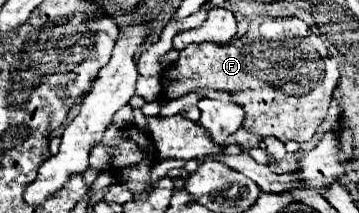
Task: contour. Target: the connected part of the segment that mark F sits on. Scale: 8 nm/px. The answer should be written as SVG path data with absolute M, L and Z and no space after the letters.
M266 16L260 20L258 40L242 36L228 46L214 42L188 44L180 52L178 66L168 66L162 72L162 88L166 100L180 98L200 88L226 90L234 94L236 102L244 108L244 128L258 138L276 136L282 142L306 142L326 118L338 78L338 62L320 46L318 36L312 34L302 20L294 16Z

